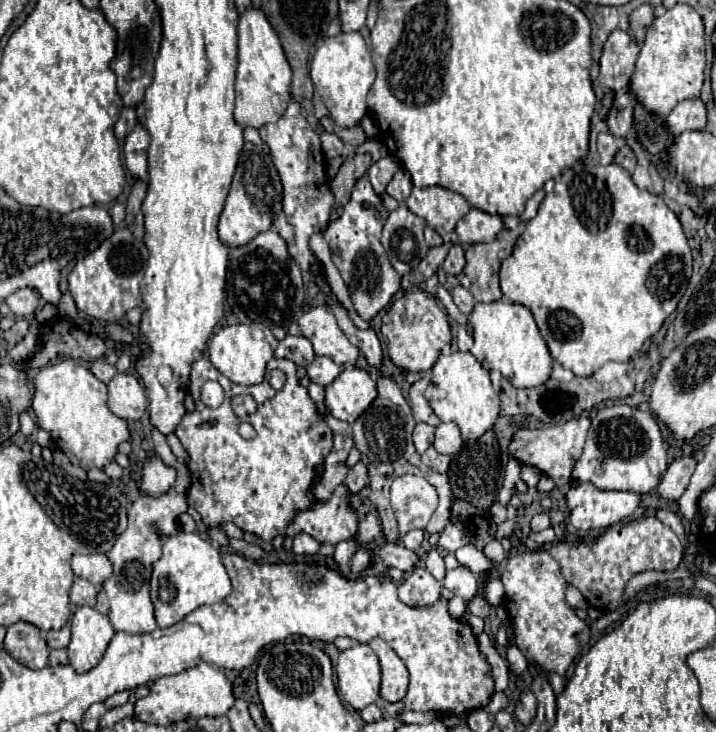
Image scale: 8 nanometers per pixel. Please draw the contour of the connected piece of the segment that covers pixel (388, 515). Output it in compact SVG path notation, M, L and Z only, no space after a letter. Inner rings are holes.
M381 377L377 381L377 399L371 403L371 407L353 423L353 441L355 441L355 447L361 451L361 461L367 465L369 469L369 495L371 495L371 501L375 503L377 511L379 511L379 517L381 517L381 523L383 523L383 533L387 537L387 541L395 543L395 541L401 541L401 535L399 535L399 527L397 527L397 521L395 521L395 515L393 515L393 509L389 505L389 487L393 483L395 477L399 475L405 475L405 473L411 473L411 475L423 475L427 477L427 481L437 489L439 493L439 507L435 511L435 521L439 519L439 523L443 519L449 517L451 513L451 503L453 503L453 493L451 493L451 487L449 487L449 481L447 481L447 475L441 475L441 473L435 473L435 471L429 471L423 463L421 463L421 455L415 451L413 447L413 441L411 441L411 433L413 433L413 427L415 427L415 419L411 415L411 407L409 403L403 399L401 395L401 389L399 385L391 379L391 377Z

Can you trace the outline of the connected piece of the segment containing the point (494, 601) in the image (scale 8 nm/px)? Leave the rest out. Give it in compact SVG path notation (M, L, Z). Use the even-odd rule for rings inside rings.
M497 577L489 579L489 583L487 583L487 591L485 591L485 597L487 597L487 601L489 601L493 607L497 607L497 605L503 603L503 583L501 583Z

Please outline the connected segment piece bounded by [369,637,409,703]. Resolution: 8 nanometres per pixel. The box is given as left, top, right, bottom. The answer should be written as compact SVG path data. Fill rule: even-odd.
M371 639L369 647L375 651L375 655L381 661L381 673L383 673L383 683L381 683L381 697L385 701L401 701L407 693L409 685L409 671L401 657L383 641L383 639Z

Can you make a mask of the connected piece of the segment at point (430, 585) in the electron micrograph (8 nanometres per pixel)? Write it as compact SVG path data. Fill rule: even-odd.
M415 567L411 575L399 585L399 599L409 607L431 607L441 599L441 581L437 581L427 569Z

